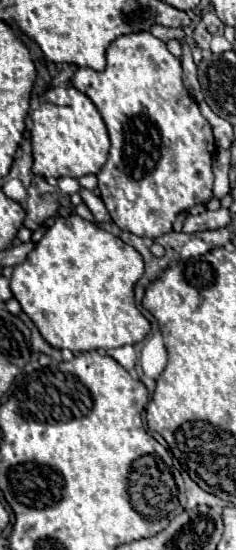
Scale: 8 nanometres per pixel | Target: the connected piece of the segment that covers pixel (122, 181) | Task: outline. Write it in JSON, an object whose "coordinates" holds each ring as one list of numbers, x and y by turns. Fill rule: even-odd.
{"coordinates":[[148,31,120,35,108,47,106,69,94,71,80,67,72,77,72,85,92,99,108,127,112,147,106,165,98,173,98,189,112,221,122,231,156,239,172,231,172,223,180,211,212,199,212,153,216,151,212,127,202,117,198,103,184,89,182,63,166,49,164,41]]}

